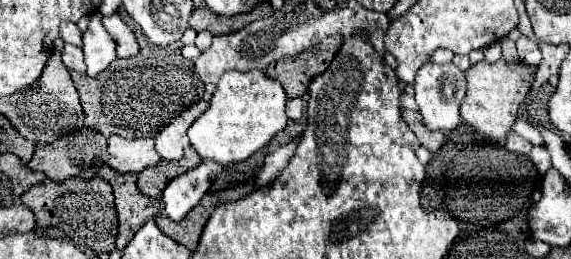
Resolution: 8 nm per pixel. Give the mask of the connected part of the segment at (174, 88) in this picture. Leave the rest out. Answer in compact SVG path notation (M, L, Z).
M136 29L136 39L140 45L136 57L114 59L110 67L94 79L74 73L74 85L84 107L86 127L106 133L108 137L118 133L120 137L154 137L184 109L202 99L204 87L190 61L180 53L182 41L158 47L144 37L142 29Z

